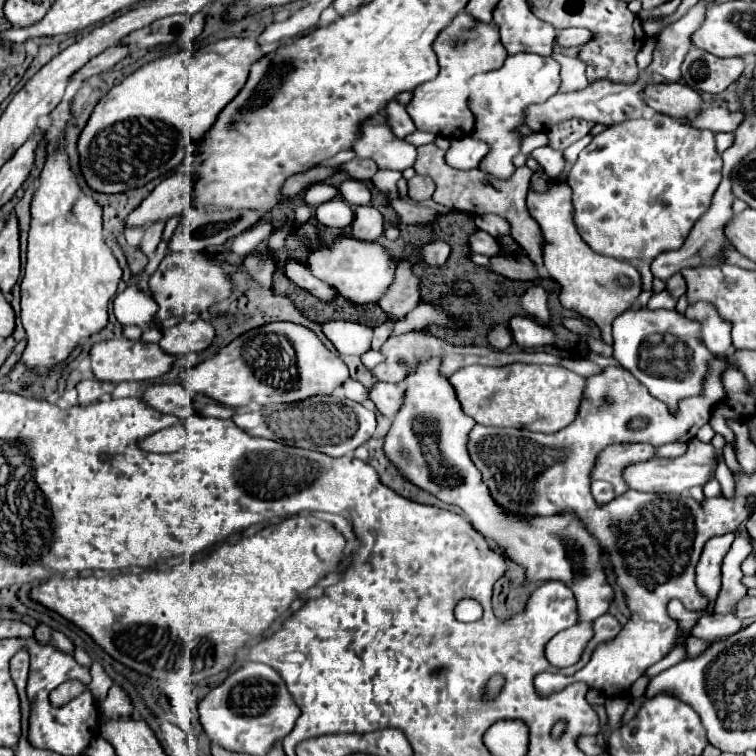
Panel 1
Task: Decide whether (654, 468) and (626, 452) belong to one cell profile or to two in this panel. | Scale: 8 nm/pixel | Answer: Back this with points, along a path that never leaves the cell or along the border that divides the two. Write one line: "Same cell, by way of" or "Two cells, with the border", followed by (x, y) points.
Two cells, with the border (628, 489), (626, 483), (622, 482), (622, 468), (656, 456)

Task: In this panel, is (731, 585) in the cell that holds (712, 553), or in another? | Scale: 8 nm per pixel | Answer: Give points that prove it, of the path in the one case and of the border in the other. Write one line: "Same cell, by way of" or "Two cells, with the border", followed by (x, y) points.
Two cells, with the border (714, 614), (722, 585), (721, 565), (736, 538)

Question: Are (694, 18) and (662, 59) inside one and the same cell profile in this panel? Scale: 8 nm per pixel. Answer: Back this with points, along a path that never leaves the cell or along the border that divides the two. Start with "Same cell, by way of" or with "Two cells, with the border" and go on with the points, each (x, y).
Same cell, by way of (678, 42)

